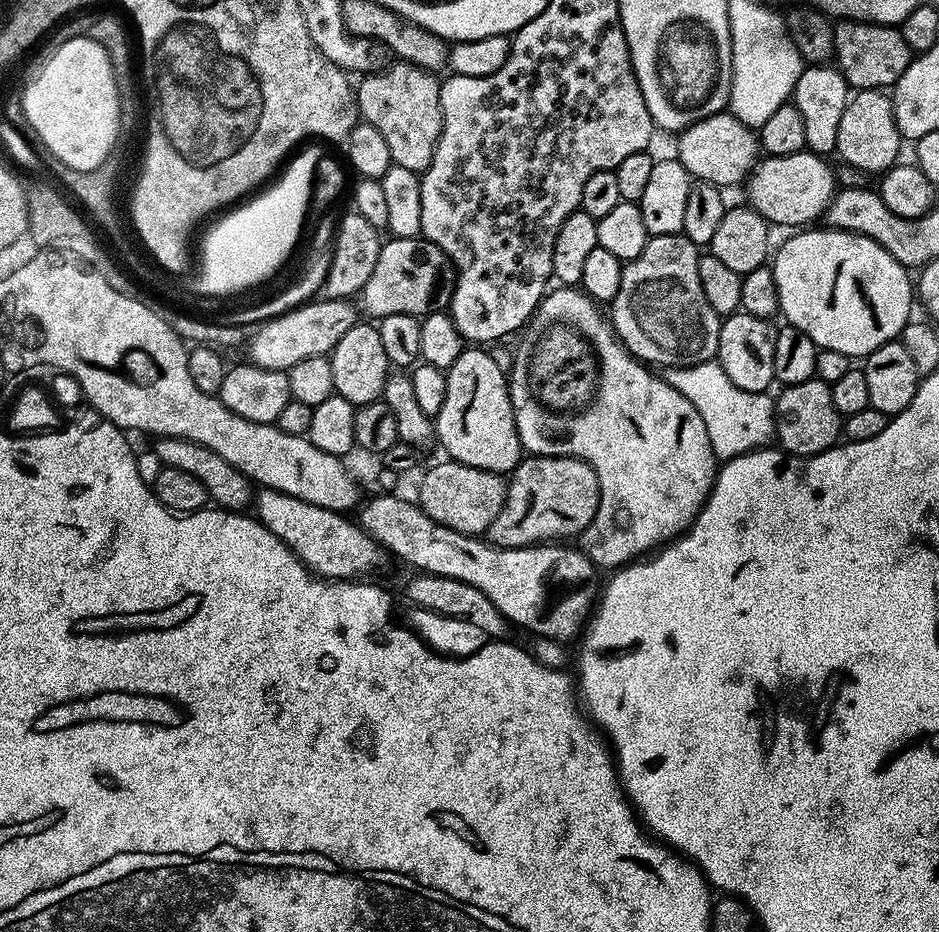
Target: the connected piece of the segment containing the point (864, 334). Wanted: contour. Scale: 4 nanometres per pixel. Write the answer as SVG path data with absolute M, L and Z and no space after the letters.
M800 230L797 236L792 236L780 248L780 253L775 253L774 259L771 261L770 267L774 274L774 282L778 286L778 298L780 299L780 311L783 319L791 327L802 330L806 334L810 334L810 338L816 344L817 349L825 348L826 350L838 350L838 354L846 354L853 358L863 358L869 356L874 350L878 350L878 346L882 346L886 342L897 339L900 333L904 331L904 327L910 322L908 316L912 312L912 300L914 304L914 284L908 281L910 276L909 269L903 264L899 264L890 253L882 246L878 246L878 242L874 242L865 236L859 236L853 232L837 232L835 230L823 230L824 232L808 232L812 230Z

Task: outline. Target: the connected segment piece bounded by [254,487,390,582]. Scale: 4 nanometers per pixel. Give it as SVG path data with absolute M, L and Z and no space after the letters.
M261 487L255 493L255 508L260 523L266 525L270 534L277 536L313 576L330 581L352 582L357 578L375 577L372 575L382 571L390 561L390 553L369 532L365 532L355 519L347 520L347 515L302 502L302 498L266 487Z

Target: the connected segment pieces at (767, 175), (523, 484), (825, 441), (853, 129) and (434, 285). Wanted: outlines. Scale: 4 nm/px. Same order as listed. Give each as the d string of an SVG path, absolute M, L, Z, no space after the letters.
M803 151L794 154L786 154L785 156L765 155L763 159L757 163L756 167L748 173L746 181L746 189L748 188L747 203L758 214L762 214L762 218L767 220L769 225L776 224L800 224L796 226L808 226L811 220L816 220L825 215L828 211L828 204L838 191L838 176L832 168L827 164L823 155L815 152Z
M525 455L516 465L507 481L508 493L501 512L494 518L486 531L486 536L498 548L527 548L541 542L556 542L559 536L579 537L585 532L598 510L600 487L594 470L584 460L574 456L534 456Z
M815 378L806 382L798 382L797 384L789 384L779 389L780 397L775 397L776 406L776 434L775 439L780 440L779 447L783 449L789 457L803 458L806 456L817 456L820 452L824 452L827 448L836 447L842 436L842 417L838 406L834 406L834 394L832 393L832 385L817 380Z
M879 88L859 89L849 99L846 110L842 110L835 155L841 156L847 167L857 168L865 174L883 174L901 159L900 144L902 137L894 118L891 95Z
M414 236L388 238L380 245L374 274L370 274L370 282L366 282L358 294L358 304L363 315L365 312L368 318L383 318L390 314L410 314L423 318L437 311L438 306L447 305L451 301L453 287L450 261L437 244Z

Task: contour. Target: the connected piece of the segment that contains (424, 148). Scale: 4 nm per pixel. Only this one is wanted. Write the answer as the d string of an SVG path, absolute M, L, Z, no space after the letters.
M392 62L383 70L363 77L361 84L355 85L356 106L363 123L374 126L378 134L386 141L390 150L390 158L397 168L405 168L417 174L423 174L434 158L434 150L438 138L442 134L442 102L440 101L441 81L425 68L413 64Z

